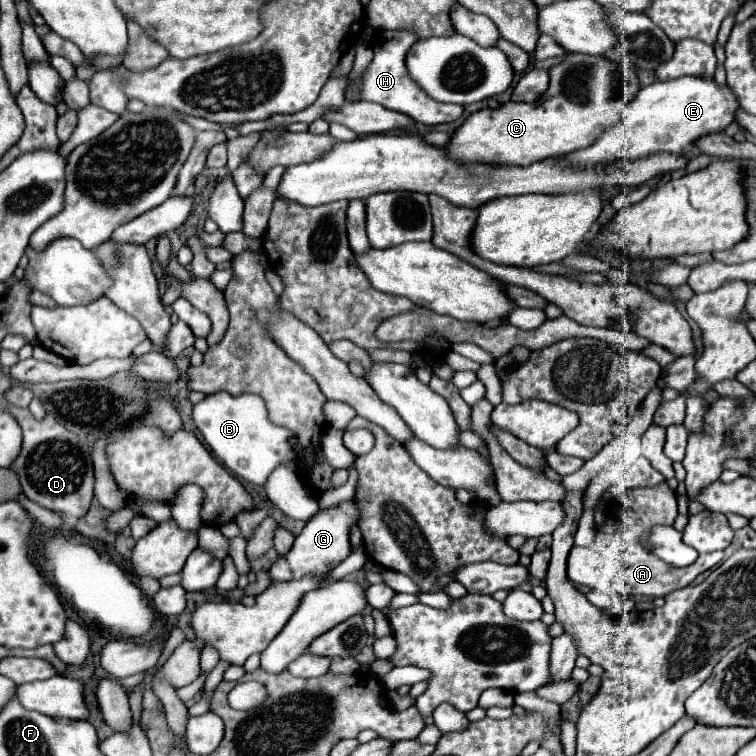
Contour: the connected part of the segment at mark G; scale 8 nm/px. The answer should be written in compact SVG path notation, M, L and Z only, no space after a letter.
M346 501L340 507L316 513L314 519L310 519L306 523L306 527L302 529L302 533L296 537L292 549L272 563L270 581L272 583L278 583L278 581L282 583L282 581L302 579L306 575L324 577L330 569L334 569L336 565L340 565L352 553L348 535L350 535L350 527L356 521L358 521L358 509L356 509L354 501Z

